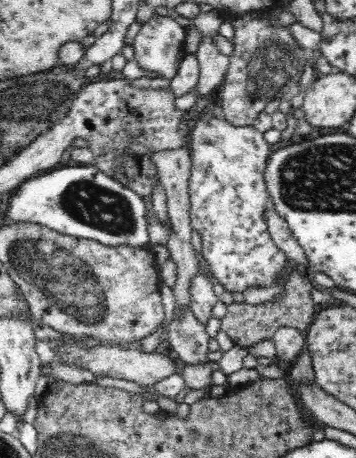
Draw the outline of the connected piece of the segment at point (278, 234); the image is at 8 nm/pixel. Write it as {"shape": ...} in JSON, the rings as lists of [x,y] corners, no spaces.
{"shape":[[[271,201],[265,209],[265,222],[268,233],[272,236],[274,243],[287,255],[287,259],[296,261],[296,264],[308,266],[309,261],[307,261],[305,251],[297,242],[284,218],[276,212]]]}

